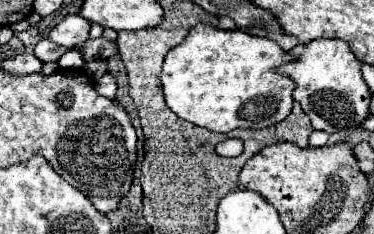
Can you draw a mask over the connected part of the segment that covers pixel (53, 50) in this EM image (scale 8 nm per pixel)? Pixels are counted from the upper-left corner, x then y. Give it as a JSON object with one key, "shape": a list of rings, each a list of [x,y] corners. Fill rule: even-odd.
{"shape":[[[43,38],[37,46],[35,46],[35,54],[37,58],[45,60],[45,62],[57,62],[67,50],[63,46],[57,46],[55,42],[51,42],[49,38]]]}

